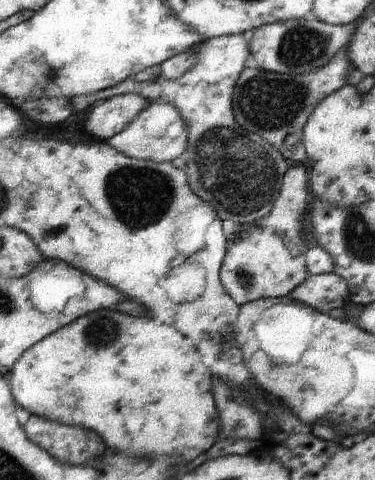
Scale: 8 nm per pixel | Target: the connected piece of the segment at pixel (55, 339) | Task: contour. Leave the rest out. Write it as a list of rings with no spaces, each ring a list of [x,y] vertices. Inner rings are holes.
[[[111,309],[96,310],[90,314],[84,314],[77,318],[74,322],[68,323],[66,326],[60,327],[46,338],[40,339],[32,348],[24,351],[10,367],[10,390],[18,407],[28,410],[32,415],[41,416],[48,420],[56,420],[60,424],[66,426],[80,426],[84,430],[92,428],[94,432],[98,432],[104,440],[104,444],[108,448],[116,448],[116,450],[124,450],[124,452],[156,452],[156,454],[168,454],[168,456],[184,456],[184,460],[194,460],[196,456],[200,456],[202,452],[210,450],[210,446],[218,440],[218,432],[220,432],[220,416],[216,410],[214,396],[212,396],[212,374],[208,374],[208,368],[204,366],[200,358],[200,351],[192,346],[192,342],[188,338],[184,338],[181,334],[174,334],[172,326],[164,326],[158,324],[154,318],[134,318],[126,314],[113,312]],[[60,392],[70,392],[70,394],[78,394],[80,402],[74,408],[64,408],[60,404]]]

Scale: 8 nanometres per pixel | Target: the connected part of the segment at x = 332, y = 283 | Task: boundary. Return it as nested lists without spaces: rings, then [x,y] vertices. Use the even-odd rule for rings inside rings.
[[[334,273],[309,275],[300,286],[292,290],[290,298],[312,306],[320,312],[342,308],[350,300],[346,281]]]

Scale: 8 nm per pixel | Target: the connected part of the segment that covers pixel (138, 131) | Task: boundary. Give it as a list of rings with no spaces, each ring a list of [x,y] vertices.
[[[151,103],[144,108],[124,130],[107,140],[107,143],[122,154],[140,160],[172,162],[183,156],[188,149],[188,127],[180,112],[168,103]]]

